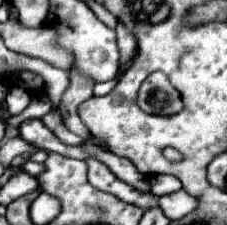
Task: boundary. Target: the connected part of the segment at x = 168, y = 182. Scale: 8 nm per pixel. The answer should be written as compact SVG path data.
M154 175L150 177L150 189L156 197L162 197L162 195L168 195L168 193L174 193L182 187L182 183L172 177L172 175Z

